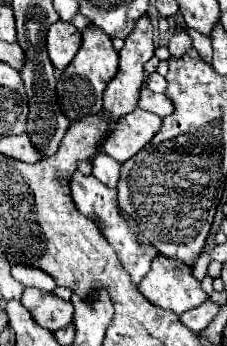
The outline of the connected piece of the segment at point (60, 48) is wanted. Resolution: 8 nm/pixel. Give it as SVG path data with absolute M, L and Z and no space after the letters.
M55 22L47 32L47 52L57 70L65 70L81 48L81 34L69 22Z

